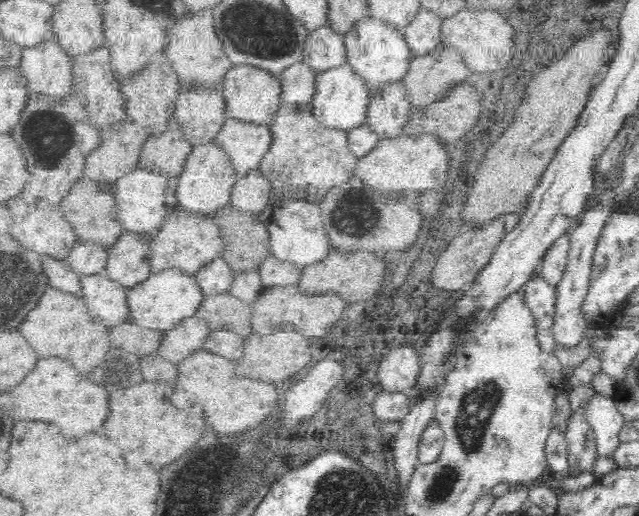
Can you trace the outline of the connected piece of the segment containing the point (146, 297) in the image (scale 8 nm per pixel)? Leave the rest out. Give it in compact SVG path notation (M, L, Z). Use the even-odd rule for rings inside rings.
M180 269L151 272L146 280L127 288L127 316L136 324L163 332L194 314L202 299L201 290L190 273Z

